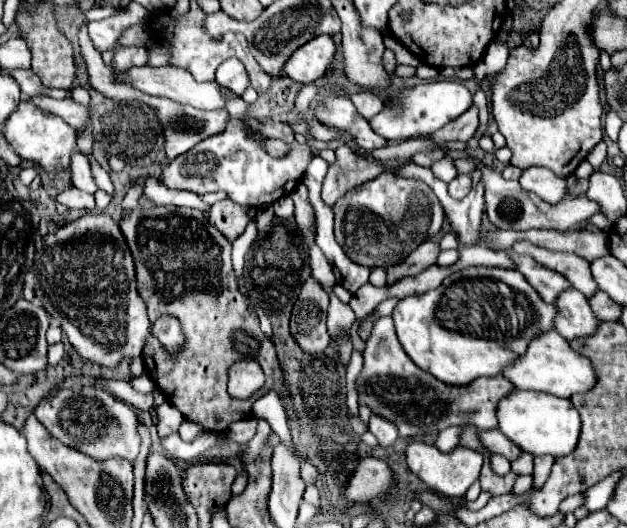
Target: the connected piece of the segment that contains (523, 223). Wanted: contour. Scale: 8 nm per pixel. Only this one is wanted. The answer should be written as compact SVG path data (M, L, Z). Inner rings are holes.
M478 162L478 168L482 170L482 180L484 180L484 188L486 188L486 194L484 194L486 196L486 216L498 228L516 228L516 230L552 228L552 230L568 230L570 226L586 220L588 216L592 216L594 212L600 210L600 206L594 204L592 200L588 200L588 196L572 198L568 194L564 196L562 202L550 206L544 200L540 200L536 194L526 192L520 186L520 182L508 182L508 180L504 180L502 174L494 172L486 164Z

